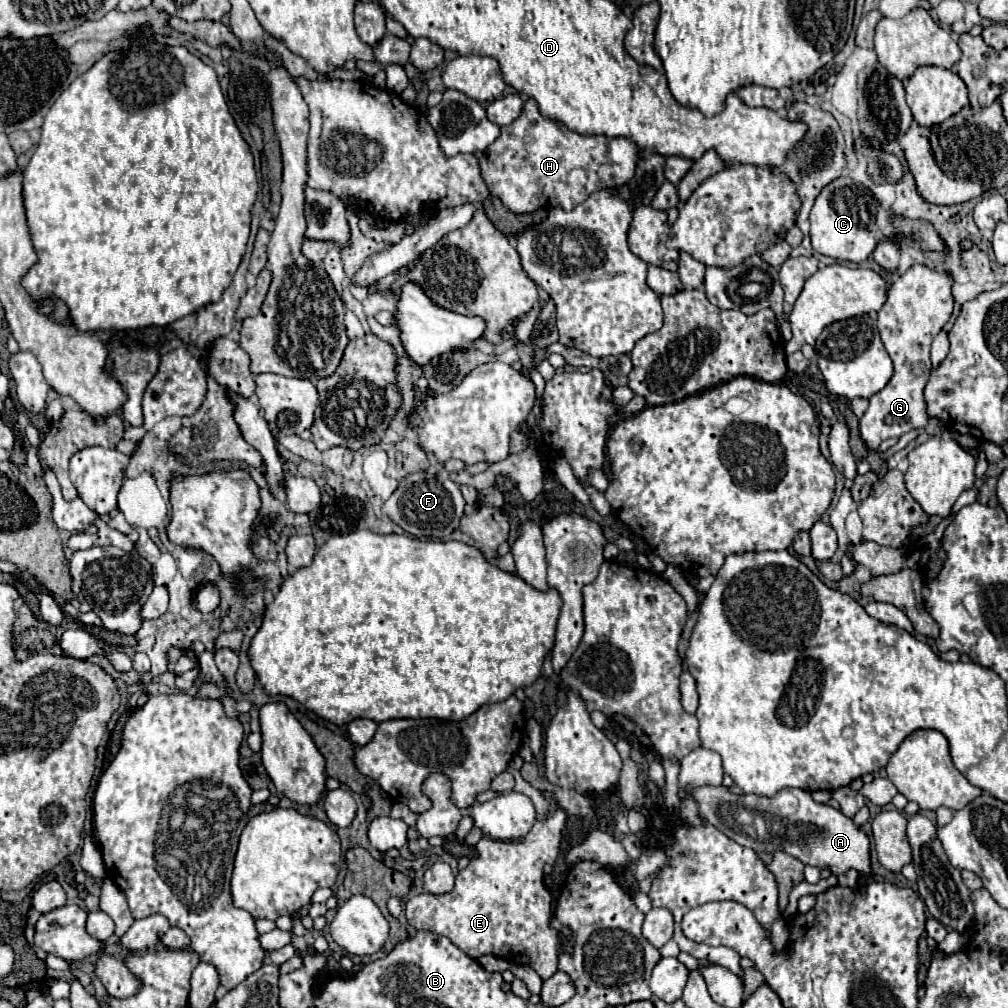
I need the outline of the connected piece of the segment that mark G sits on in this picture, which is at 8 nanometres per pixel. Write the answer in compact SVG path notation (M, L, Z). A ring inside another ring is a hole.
M915 264L893 282L887 300L879 310L877 326L881 332L883 346L893 360L895 372L887 386L879 394L869 398L869 408L859 422L861 438L873 452L877 452L879 444L887 438L899 438L913 428L927 426L923 388L931 374L929 350L933 338L941 332L953 312L951 284L953 280L947 274L929 270L923 264Z

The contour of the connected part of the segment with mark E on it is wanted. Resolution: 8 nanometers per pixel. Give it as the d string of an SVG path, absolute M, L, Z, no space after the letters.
M549 794L545 798L553 804L555 812L545 822L535 822L531 832L523 840L515 842L501 842L491 838L481 838L477 842L479 858L473 858L469 868L461 870L457 874L457 882L451 892L447 894L419 894L415 898L409 898L405 904L405 916L411 926L417 930L429 930L441 936L447 936L457 948L461 948L467 956L479 958L483 954L493 954L499 958L505 958L513 964L531 966L543 980L547 980L551 974L557 972L557 956L561 956L561 938L555 928L551 928L550 914L552 914L553 901L551 893L543 886L543 866L554 863L559 854L561 844L561 830L565 826L567 814L555 806Z

